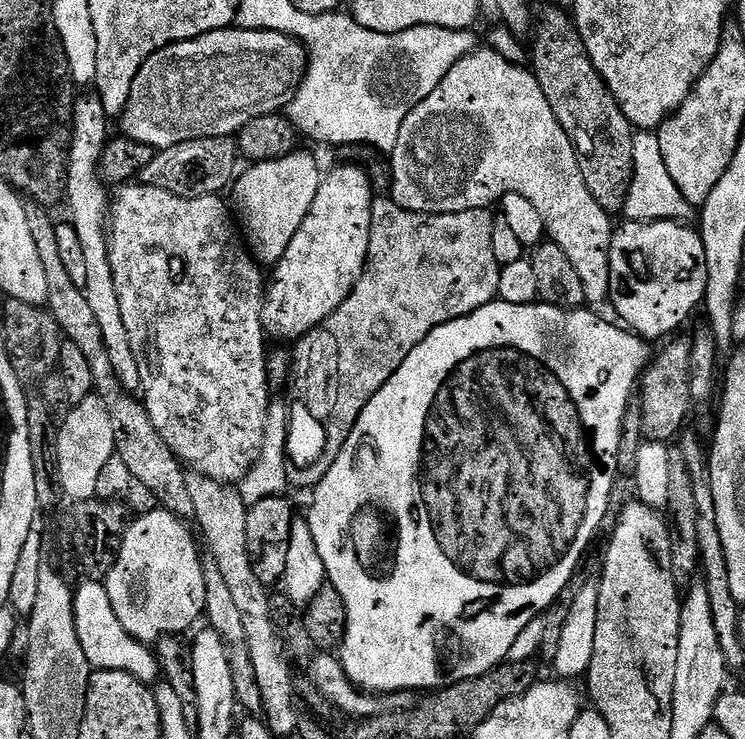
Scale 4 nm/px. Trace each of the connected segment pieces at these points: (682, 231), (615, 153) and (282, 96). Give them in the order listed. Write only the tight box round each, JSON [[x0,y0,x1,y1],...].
[[608,220,706,336],[530,8,634,214],[122,26,308,150]]

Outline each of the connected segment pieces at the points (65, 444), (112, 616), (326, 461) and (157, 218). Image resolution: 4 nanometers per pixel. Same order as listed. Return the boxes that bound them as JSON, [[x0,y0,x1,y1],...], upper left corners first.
[[56,395,116,502],[75,581,161,686],[288,198,502,489],[108,182,270,486]]

